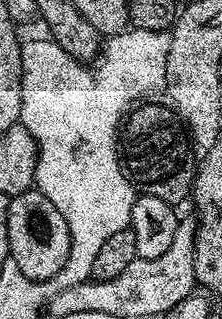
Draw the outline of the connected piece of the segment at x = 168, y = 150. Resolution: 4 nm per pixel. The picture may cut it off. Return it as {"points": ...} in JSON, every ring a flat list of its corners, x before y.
{"points":[[151,101,132,106,121,124,117,149,121,154,123,171,138,192,161,197,161,201,179,205,193,191,195,163,190,136,174,107,166,102,147,102]]}

